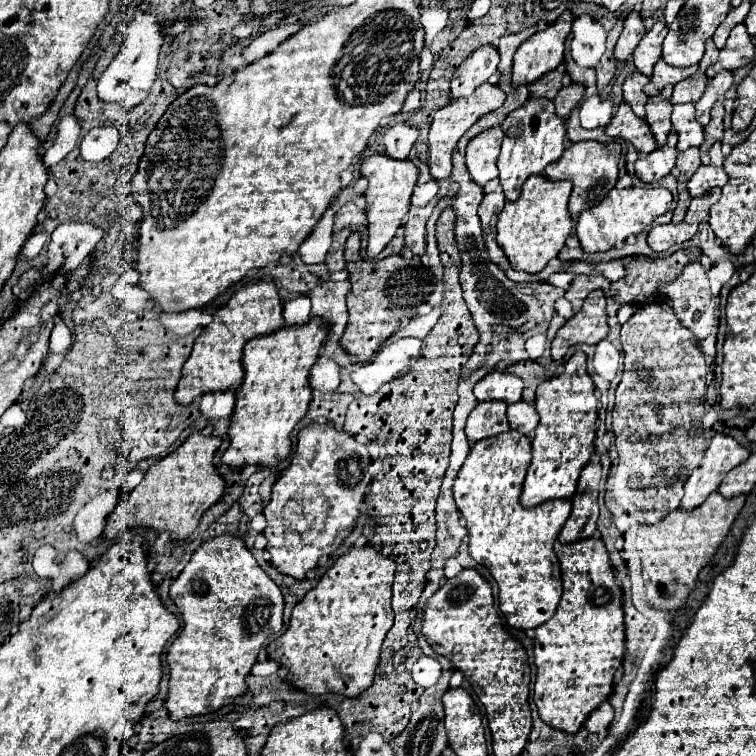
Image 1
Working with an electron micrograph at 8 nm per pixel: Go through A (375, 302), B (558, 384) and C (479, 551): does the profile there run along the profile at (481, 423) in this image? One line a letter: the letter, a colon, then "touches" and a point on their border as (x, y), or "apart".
A: apart
B: apart
C: touches (490, 436)

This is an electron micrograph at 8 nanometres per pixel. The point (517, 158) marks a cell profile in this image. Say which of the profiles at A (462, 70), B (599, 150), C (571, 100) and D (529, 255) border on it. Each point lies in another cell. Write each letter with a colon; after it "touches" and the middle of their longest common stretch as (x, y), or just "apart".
A: apart
B: touches (554, 160)
C: touches (556, 112)
D: touches (522, 186)

